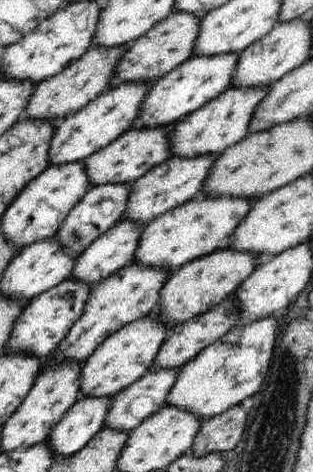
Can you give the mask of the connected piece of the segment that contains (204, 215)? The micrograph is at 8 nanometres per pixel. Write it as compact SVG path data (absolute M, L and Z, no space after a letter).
M198 194L196 198L169 209L152 222L148 222L134 262L175 269L218 250L222 241L233 235L240 222L248 216L256 199L252 196Z

